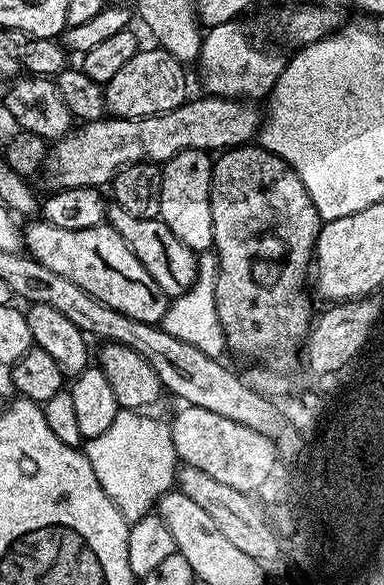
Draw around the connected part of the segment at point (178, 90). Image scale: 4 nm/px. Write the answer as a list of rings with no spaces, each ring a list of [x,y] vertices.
[[[158,47],[140,48],[139,53],[133,55],[133,59],[129,59],[129,63],[125,63],[125,67],[121,67],[121,71],[117,71],[117,75],[113,75],[113,79],[109,79],[109,83],[104,88],[106,112],[112,117],[124,117],[128,121],[138,117],[161,115],[165,111],[173,111],[177,107],[181,107],[189,99],[187,73],[183,69],[186,69],[184,62],[178,61],[173,55],[169,55],[169,51]]]

